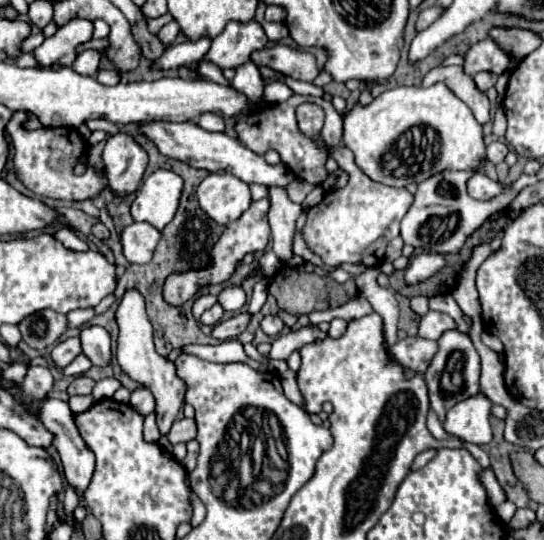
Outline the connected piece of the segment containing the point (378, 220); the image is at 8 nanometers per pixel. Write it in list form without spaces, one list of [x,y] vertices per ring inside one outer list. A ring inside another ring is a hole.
[[[329,147],[329,151],[337,159],[339,167],[349,173],[349,183],[343,189],[329,191],[321,203],[307,211],[303,237],[309,249],[327,265],[337,267],[341,263],[363,263],[365,267],[375,267],[383,261],[389,239],[399,235],[399,223],[411,207],[413,195],[407,189],[375,183],[363,175],[347,147]]]

